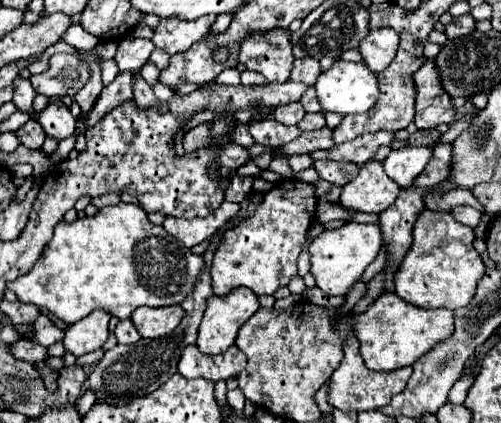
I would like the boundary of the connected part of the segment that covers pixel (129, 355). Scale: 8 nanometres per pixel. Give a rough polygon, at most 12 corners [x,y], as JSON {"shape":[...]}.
{"shape":[[210,263],[180,303],[182,323],[166,337],[116,345],[88,375],[104,393],[96,403],[124,405],[156,391],[178,371],[214,295]]}

